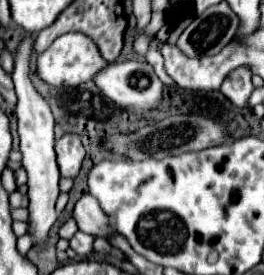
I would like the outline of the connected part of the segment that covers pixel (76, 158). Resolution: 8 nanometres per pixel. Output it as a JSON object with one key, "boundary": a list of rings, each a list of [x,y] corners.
{"boundary":[[[66,132],[60,140],[56,140],[56,156],[58,156],[60,174],[74,178],[82,166],[84,156],[86,156],[80,136],[74,132]]]}

